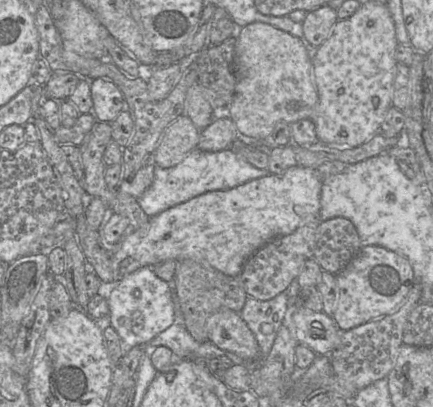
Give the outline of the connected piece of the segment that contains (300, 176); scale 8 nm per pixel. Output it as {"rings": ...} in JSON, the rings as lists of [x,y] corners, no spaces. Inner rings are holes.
{"rings":[[[296,165],[281,174],[269,173],[230,190],[207,192],[175,205],[150,217],[140,229],[128,231],[114,247],[119,277],[131,274],[141,267],[152,267],[168,259],[176,261],[192,259],[227,276],[239,276],[247,259],[269,241],[289,235],[303,223],[319,218],[321,188],[322,176],[317,169]]]}

